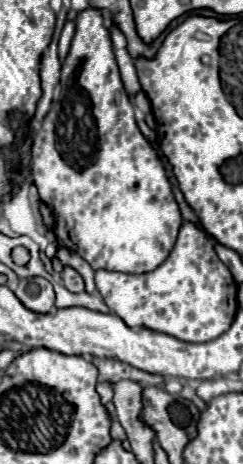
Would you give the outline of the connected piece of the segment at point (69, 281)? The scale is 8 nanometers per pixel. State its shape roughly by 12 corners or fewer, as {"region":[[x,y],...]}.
{"region":[[63,268],[63,286],[83,292],[83,278],[73,268]]}

